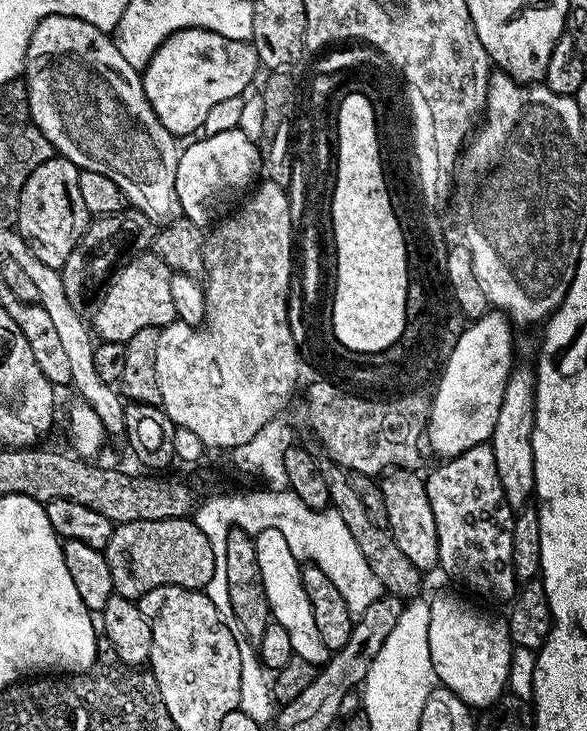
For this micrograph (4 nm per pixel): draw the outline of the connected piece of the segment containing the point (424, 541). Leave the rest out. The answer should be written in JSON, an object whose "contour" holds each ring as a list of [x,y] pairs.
{"contour":[[[393,468],[379,481],[379,485],[389,515],[387,530],[406,558],[422,573],[428,574],[440,563],[438,526],[434,522],[434,510],[430,510],[430,498],[426,498],[425,477],[420,474],[411,468]]]}

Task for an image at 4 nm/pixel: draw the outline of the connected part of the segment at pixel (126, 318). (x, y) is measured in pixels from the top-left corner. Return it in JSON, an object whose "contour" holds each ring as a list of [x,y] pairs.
{"contour":[[[151,250],[143,252],[123,265],[104,289],[104,296],[94,309],[96,317],[90,320],[90,324],[95,335],[101,341],[109,340],[124,344],[130,338],[134,338],[138,330],[161,329],[173,323],[176,320],[174,297],[170,295],[173,275],[166,262],[162,262],[162,258],[158,258]]]}

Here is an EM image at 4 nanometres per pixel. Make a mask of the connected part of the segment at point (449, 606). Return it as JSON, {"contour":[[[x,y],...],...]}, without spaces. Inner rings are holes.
{"contour":[[[440,592],[429,603],[430,626],[429,626],[429,650],[430,660],[434,670],[439,676],[439,683],[448,688],[462,702],[466,702],[473,709],[483,710],[495,700],[505,695],[508,685],[508,668],[511,666],[512,636],[508,633],[508,621],[488,612],[483,612],[471,599],[459,600],[452,592]]]}

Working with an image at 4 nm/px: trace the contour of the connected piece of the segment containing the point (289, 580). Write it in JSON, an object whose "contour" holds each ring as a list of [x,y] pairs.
{"contour":[[[273,528],[255,533],[254,539],[258,554],[258,570],[262,570],[262,586],[268,599],[271,619],[278,626],[286,629],[293,656],[300,656],[306,662],[317,666],[327,664],[330,653],[326,642],[322,642],[318,622],[314,622],[312,603],[304,589],[302,564],[292,552],[292,541],[288,539],[285,532]]]}

